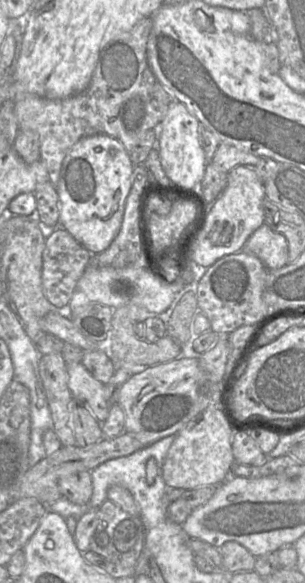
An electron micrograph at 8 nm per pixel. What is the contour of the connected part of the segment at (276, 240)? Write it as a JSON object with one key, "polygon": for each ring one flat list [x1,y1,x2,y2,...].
{"polygon":[[268,225,260,226,246,241,244,249,261,260,267,270,284,267,288,263,286,238]]}

